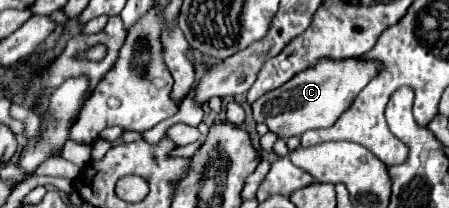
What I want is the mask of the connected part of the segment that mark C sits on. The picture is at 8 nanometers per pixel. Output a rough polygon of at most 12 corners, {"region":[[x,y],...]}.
{"region":[[319,60],[251,104],[281,138],[329,128],[377,62]]}

